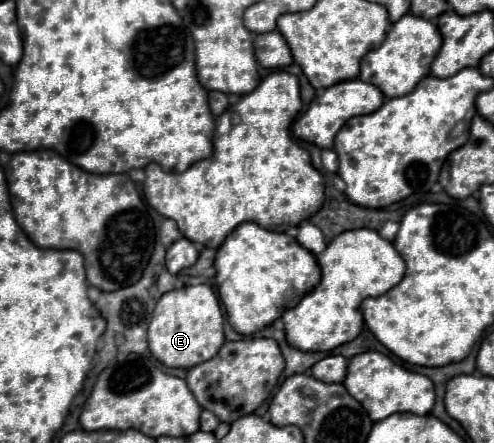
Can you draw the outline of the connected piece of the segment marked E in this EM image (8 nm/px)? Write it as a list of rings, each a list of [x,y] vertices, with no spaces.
[[[208,285],[182,287],[168,291],[156,303],[150,327],[148,327],[148,347],[152,355],[166,367],[190,369],[206,359],[212,359],[224,343],[222,331],[222,311],[216,293]]]

